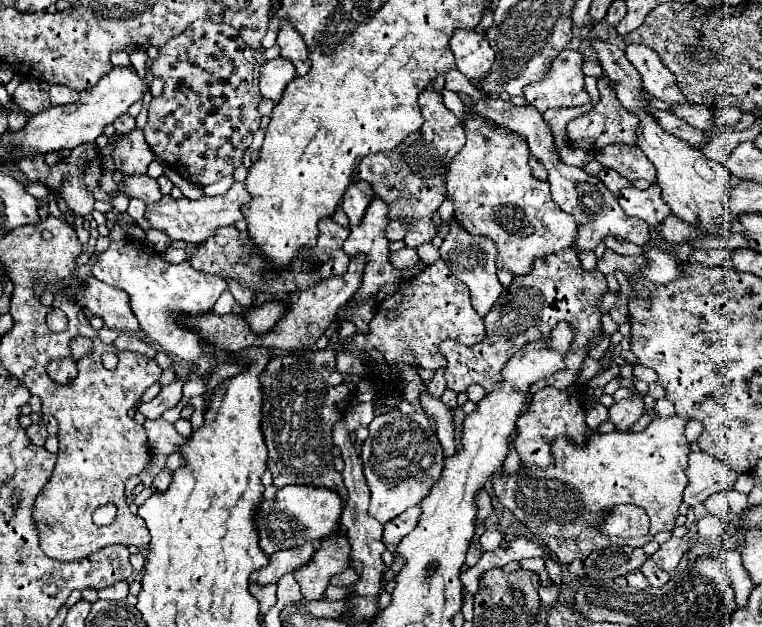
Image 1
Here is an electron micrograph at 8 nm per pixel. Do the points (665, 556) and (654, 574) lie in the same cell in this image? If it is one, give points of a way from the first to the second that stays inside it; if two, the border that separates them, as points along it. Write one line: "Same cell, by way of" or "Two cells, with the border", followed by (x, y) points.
Two cells, with the border (652, 556), (652, 559), (654, 559), (658, 567), (661, 567), (662, 569), (664, 569), (664, 571), (667, 571), (669, 574), (671, 574)

